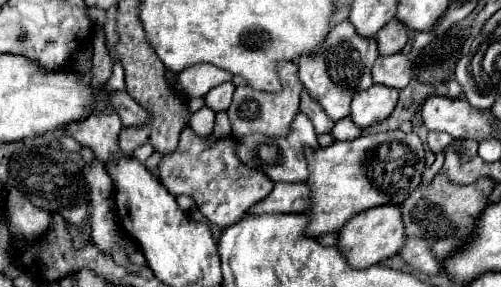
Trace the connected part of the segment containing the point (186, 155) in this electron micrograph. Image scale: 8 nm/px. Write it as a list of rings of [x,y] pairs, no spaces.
[[[184,127],[176,151],[164,155],[158,169],[162,185],[172,195],[192,197],[208,223],[214,223],[222,229],[240,221],[252,205],[266,199],[274,189],[274,183],[262,171],[240,161],[236,155],[236,141],[230,135],[220,139],[198,137],[190,127]]]

